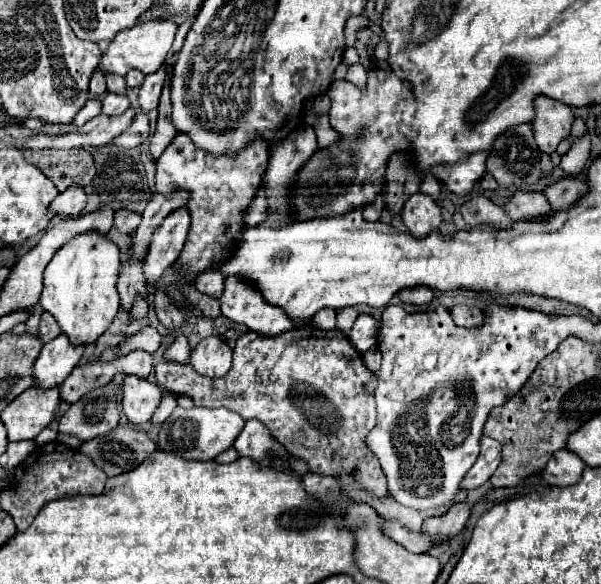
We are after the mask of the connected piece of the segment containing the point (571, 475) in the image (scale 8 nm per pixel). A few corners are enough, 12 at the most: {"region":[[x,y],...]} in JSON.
{"region":[[557,450],[541,476],[551,486],[569,486],[581,478],[585,462]]}

